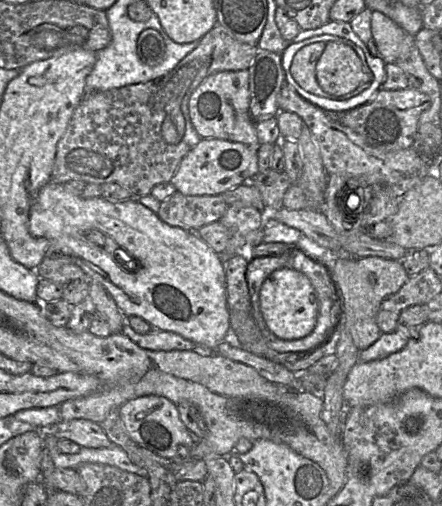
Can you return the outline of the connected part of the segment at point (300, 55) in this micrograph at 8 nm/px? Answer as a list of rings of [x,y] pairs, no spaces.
[[[324,42],[312,43],[304,46],[294,55],[290,72],[295,82],[302,89],[322,98],[344,101],[359,95],[371,85],[370,76],[363,72],[362,84],[348,94],[336,96],[323,91],[316,79],[316,66],[325,46],[326,43]]]

